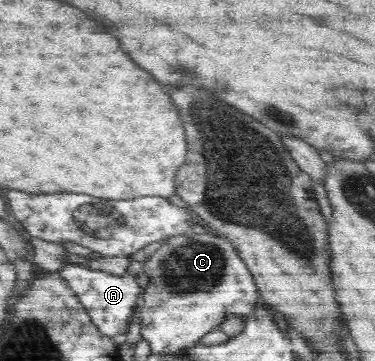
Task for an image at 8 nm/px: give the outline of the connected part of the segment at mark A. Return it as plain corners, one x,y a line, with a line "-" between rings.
65,264
58,272
67,281
70,289
81,301
83,309
103,334
110,338
125,336
131,326
131,318
135,314
135,309
141,302
139,299
141,286
133,274
129,274
129,272
111,274
76,264

